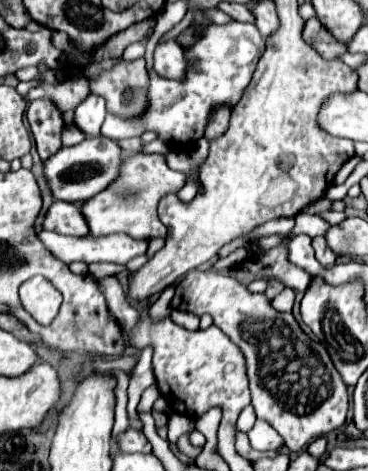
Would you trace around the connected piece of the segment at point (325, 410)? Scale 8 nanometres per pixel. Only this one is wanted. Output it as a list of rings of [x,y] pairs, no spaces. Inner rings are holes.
[[[190,271],[182,277],[182,281],[176,285],[176,295],[172,299],[172,309],[184,309],[196,315],[210,313],[214,319],[214,325],[220,327],[232,343],[236,343],[246,359],[248,367],[248,379],[250,379],[250,393],[252,393],[252,405],[256,409],[256,417],[268,421],[284,439],[284,445],[298,453],[302,451],[314,437],[322,437],[338,427],[344,425],[348,415],[348,387],[342,381],[340,373],[330,361],[330,355],[326,353],[326,347],[314,339],[310,339],[292,313],[280,313],[276,311],[264,293],[250,293],[246,291],[246,285],[240,283],[232,275],[216,273],[216,271]]]

